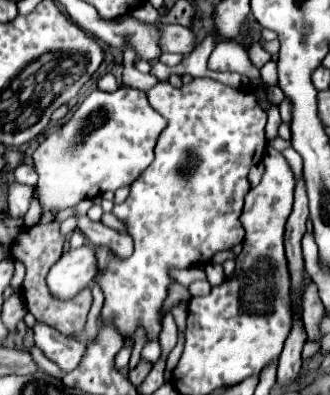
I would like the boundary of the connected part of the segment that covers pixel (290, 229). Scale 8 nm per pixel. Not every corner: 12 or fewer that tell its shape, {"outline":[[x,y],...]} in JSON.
{"outline":[[303,178],[295,186],[295,204],[285,228],[285,254],[291,294],[303,274],[301,238],[309,218]]}

